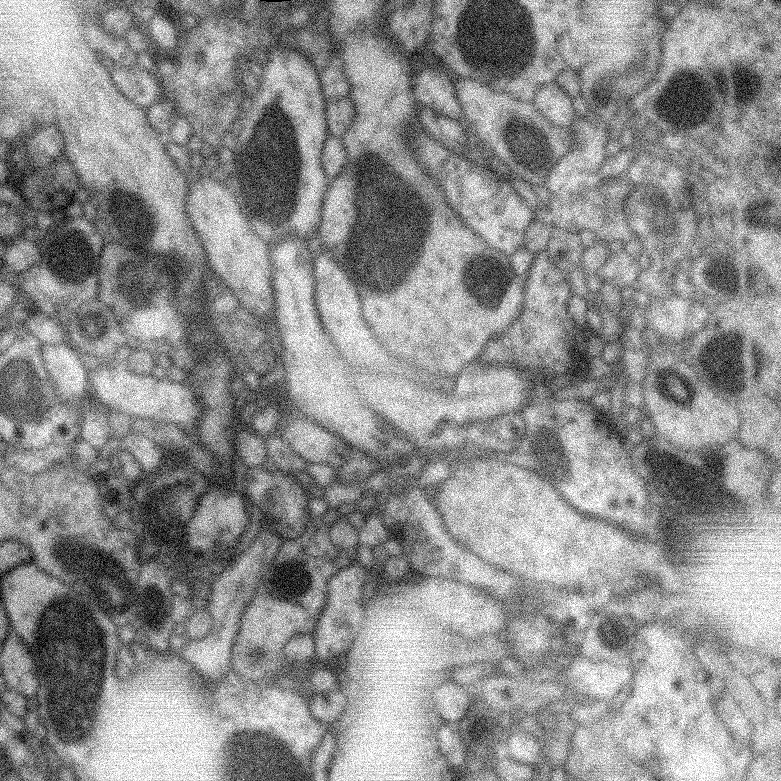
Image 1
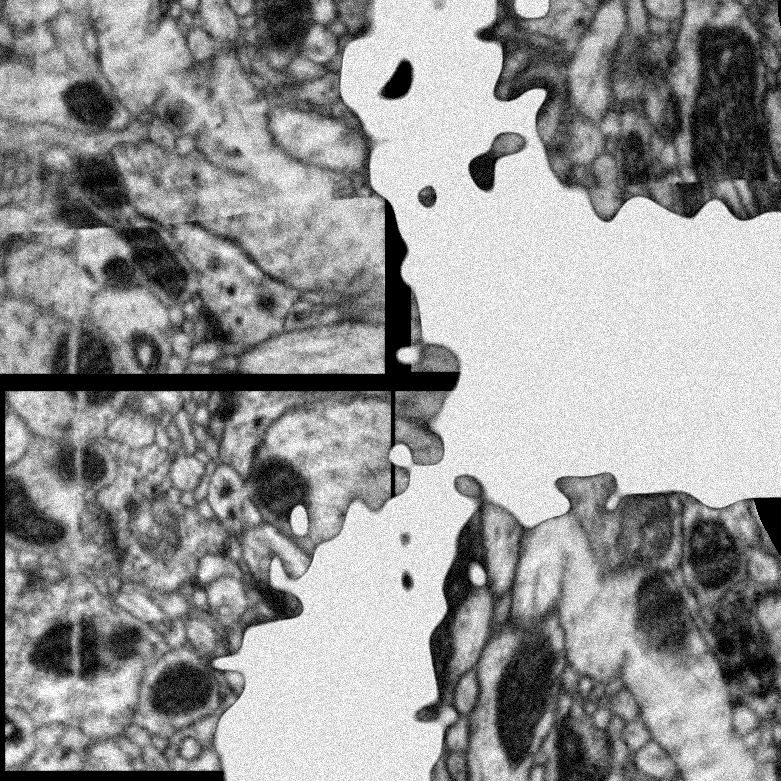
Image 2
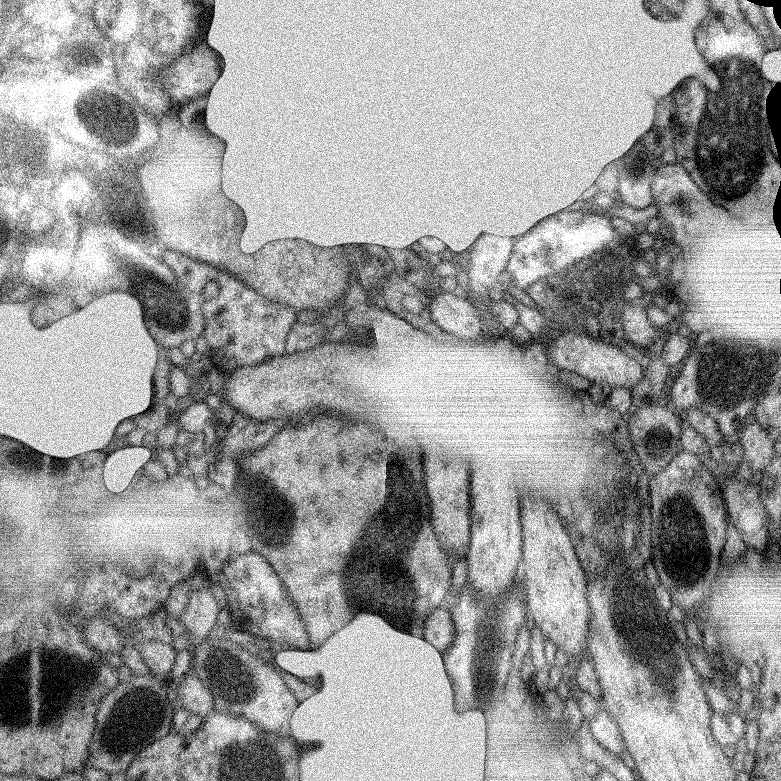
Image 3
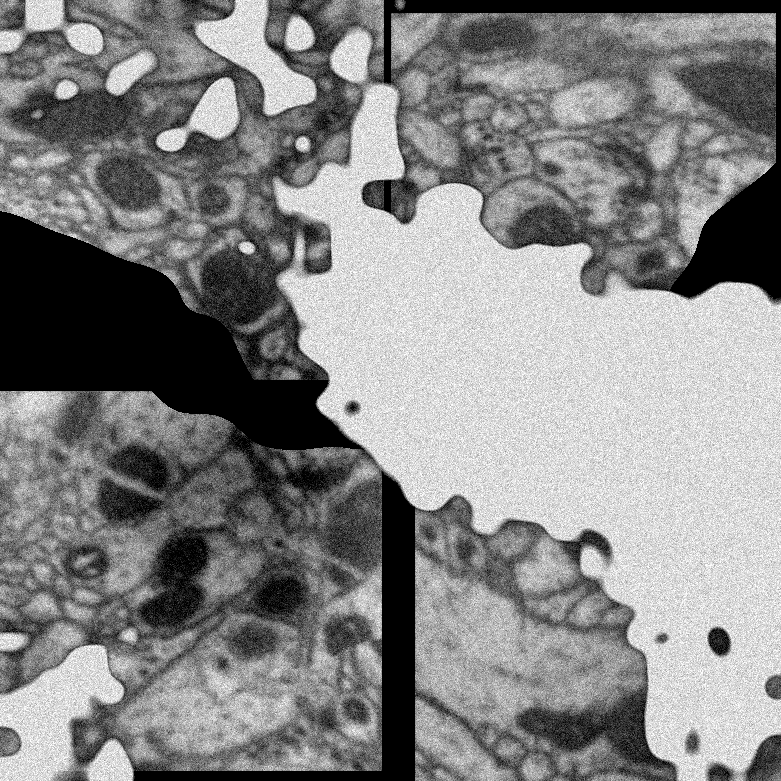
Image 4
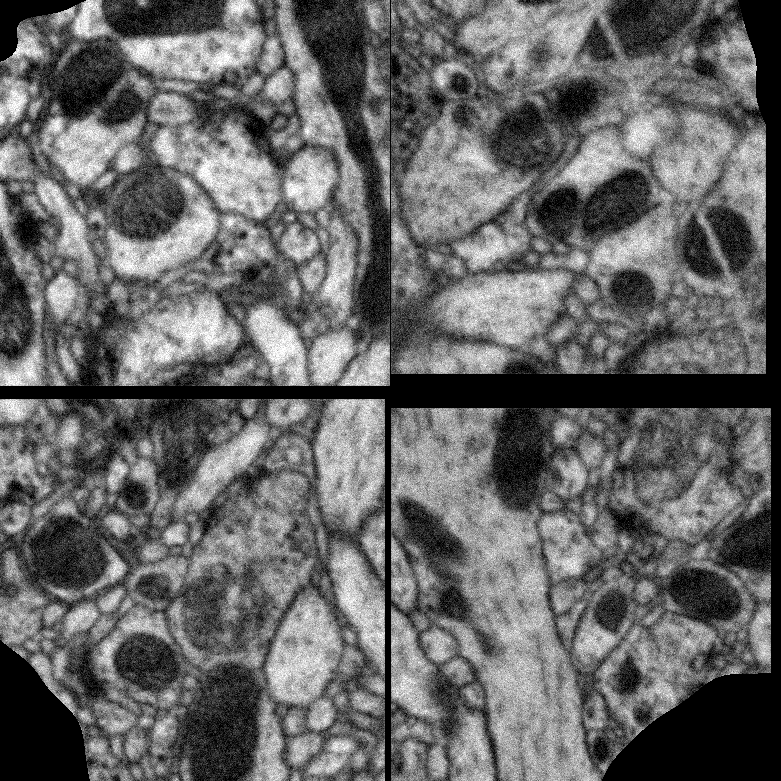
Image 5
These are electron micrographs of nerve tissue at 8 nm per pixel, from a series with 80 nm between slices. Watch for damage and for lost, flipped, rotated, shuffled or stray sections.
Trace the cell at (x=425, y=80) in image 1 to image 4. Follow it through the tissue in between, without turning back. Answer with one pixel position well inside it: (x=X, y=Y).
(x=558, y=609)

